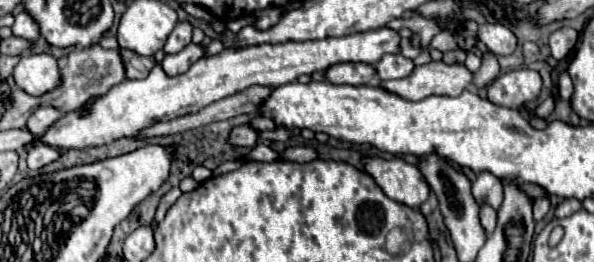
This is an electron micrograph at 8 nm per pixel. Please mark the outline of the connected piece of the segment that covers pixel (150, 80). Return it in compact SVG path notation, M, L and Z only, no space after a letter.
M390 28L370 30L348 34L340 38L324 38L324 40L306 40L306 42L282 42L282 44L258 44L244 48L224 48L220 54L202 56L186 74L168 76L160 64L156 64L148 78L144 80L124 80L118 86L110 88L108 94L100 96L92 112L82 116L78 112L64 114L58 122L54 122L46 134L44 142L50 146L82 150L88 146L102 146L118 140L122 136L134 136L146 126L156 122L174 120L200 108L232 96L240 90L246 90L254 84L258 86L282 86L294 82L300 74L312 74L316 70L326 70L338 62L364 62L376 64L384 54L396 54L400 46L400 34Z

